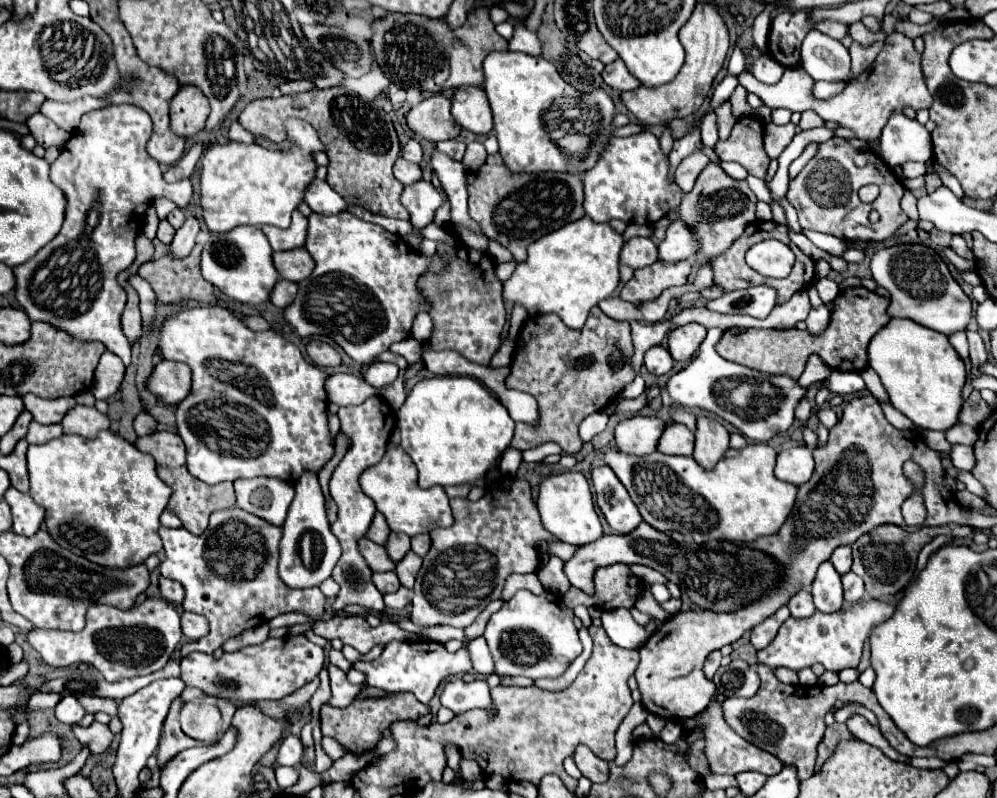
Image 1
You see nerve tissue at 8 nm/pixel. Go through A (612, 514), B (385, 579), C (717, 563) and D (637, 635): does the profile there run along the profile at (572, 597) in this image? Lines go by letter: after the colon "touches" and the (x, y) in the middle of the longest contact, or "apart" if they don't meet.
A: apart
B: apart
C: touches (592, 578)
D: touches (616, 608)

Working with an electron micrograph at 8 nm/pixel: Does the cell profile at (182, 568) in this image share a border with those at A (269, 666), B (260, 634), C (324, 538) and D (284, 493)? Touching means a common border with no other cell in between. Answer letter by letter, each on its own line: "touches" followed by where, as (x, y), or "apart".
A: touches (197, 650)
B: touches (242, 632)
C: touches (277, 568)
D: touches (257, 515)

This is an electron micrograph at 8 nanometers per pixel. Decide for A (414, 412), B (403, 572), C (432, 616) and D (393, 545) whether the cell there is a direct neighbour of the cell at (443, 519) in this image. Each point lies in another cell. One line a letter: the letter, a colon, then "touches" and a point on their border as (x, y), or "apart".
A: touches (417, 471)
B: apart
C: touches (452, 517)
D: touches (401, 533)

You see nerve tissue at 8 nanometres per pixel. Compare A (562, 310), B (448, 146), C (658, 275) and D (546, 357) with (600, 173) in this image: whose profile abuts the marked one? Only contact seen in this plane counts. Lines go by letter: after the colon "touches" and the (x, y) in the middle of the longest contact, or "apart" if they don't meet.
A: touches (594, 220)
B: apart
C: apart
D: apart

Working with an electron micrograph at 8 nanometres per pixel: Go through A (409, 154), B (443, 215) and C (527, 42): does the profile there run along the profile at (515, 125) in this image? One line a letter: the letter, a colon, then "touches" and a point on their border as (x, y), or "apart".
A: apart
B: apart
C: touches (523, 52)

